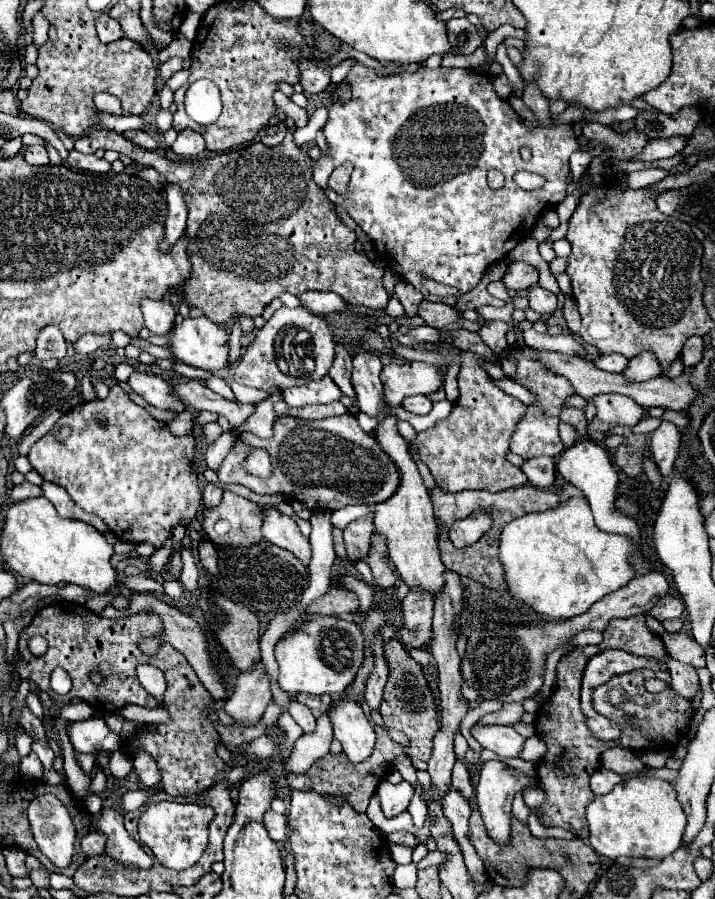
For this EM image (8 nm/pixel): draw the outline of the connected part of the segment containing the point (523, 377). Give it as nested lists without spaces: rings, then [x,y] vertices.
[[[522,348],[520,356],[518,356],[518,370],[516,370],[514,378],[522,386],[532,390],[536,394],[538,402],[534,406],[528,406],[526,416],[518,422],[518,428],[510,440],[510,450],[522,458],[534,458],[534,456],[556,458],[556,456],[560,456],[560,452],[564,450],[564,444],[558,436],[558,422],[560,422],[558,414],[562,410],[564,398],[568,398],[572,394],[572,386],[566,382],[566,378],[546,372],[546,368],[536,360],[536,356],[532,354],[530,348]]]

